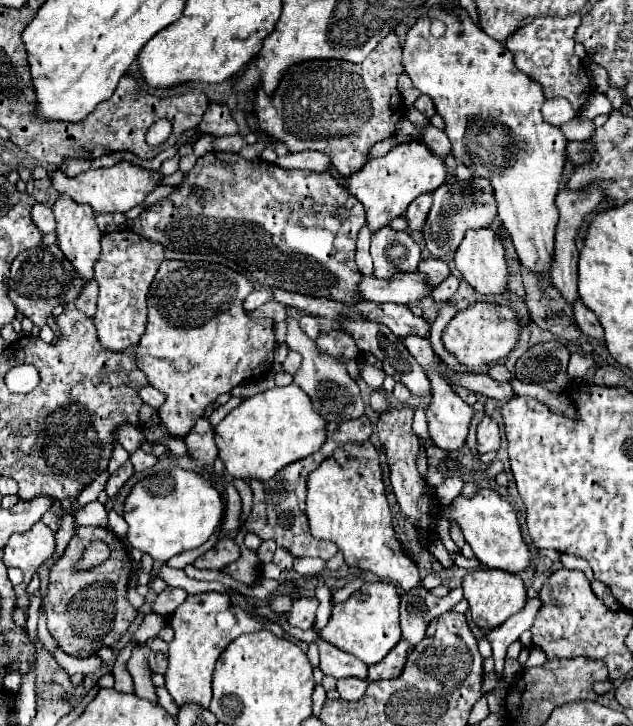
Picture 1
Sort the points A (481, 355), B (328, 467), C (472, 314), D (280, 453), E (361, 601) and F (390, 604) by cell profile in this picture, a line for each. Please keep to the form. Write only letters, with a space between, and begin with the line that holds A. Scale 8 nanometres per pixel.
A C
B
D
E F

